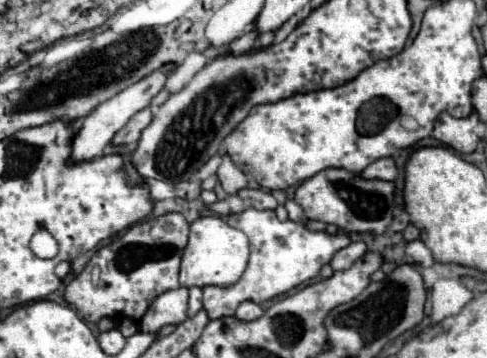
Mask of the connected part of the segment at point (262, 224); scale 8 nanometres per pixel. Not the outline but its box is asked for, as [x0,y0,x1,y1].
[203,207,351,319]

